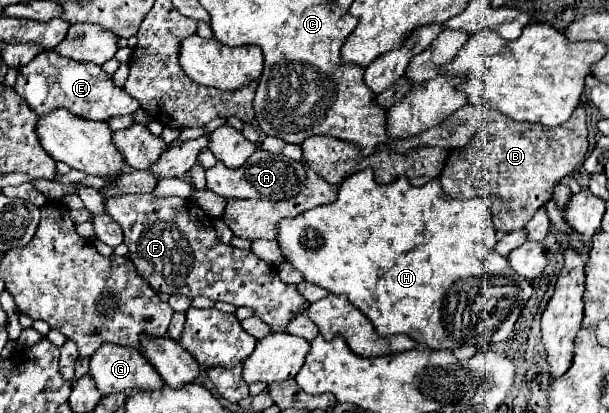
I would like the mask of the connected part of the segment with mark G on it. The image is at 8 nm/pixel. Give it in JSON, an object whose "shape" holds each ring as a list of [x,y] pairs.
{"shape":[[[103,345],[89,357],[89,375],[93,377],[99,393],[111,395],[111,393],[121,393],[121,391],[131,391],[131,389],[159,389],[163,385],[163,379],[159,373],[149,365],[149,361],[141,355],[139,349],[125,349],[121,345]]]}

